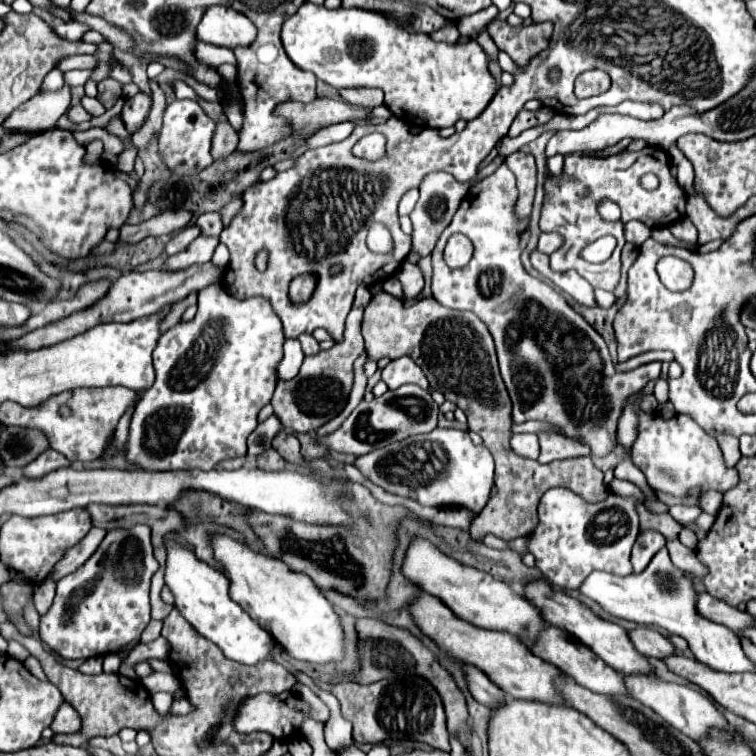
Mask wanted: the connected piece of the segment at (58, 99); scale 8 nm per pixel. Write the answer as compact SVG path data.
M63 84L63 88L53 92L39 92L25 104L21 104L7 120L5 128L9 130L25 130L25 132L43 132L55 126L55 122L69 110L71 106L71 86Z

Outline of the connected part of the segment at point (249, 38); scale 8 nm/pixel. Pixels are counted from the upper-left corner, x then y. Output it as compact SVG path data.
M219 4L209 6L197 26L197 40L225 48L247 46L255 40L255 34L257 28L247 16Z

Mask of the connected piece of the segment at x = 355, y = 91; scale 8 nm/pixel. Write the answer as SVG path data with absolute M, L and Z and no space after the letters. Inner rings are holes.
M341 88L337 92L345 102L355 106L379 106L383 98L379 88Z

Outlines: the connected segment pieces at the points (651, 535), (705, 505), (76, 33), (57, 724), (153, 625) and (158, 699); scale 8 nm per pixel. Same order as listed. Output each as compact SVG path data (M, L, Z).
M643 530L633 546L633 554L631 554L631 564L633 564L633 572L641 572L649 560L665 546L665 538L655 532L655 530Z
M707 490L707 492L703 492L701 494L701 498L699 498L699 502L697 502L697 506L701 508L701 510L705 510L705 512L709 512L709 514L717 514L717 510L719 510L719 506L721 506L721 500L723 500L723 496L721 496L721 492L713 492L713 490Z
M63 22L59 26L53 26L53 32L65 40L79 40L89 28L85 28L79 22Z
M63 702L61 708L55 714L55 720L51 724L51 730L55 734L63 734L63 732L77 732L79 728L81 728L79 714L73 710L73 706L69 702Z
M152 619L141 634L141 642L148 643L157 639L159 636L161 636L162 627L163 621Z
M157 692L157 694L153 694L153 706L155 706L155 710L157 710L161 716L167 716L167 714L169 714L171 702L173 702L173 696L167 694L167 692Z

